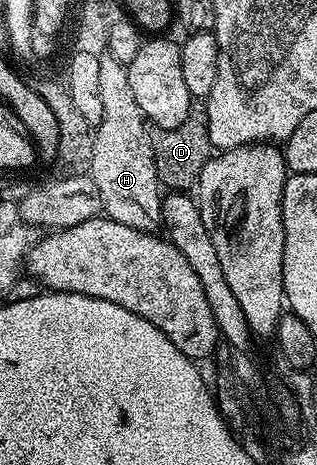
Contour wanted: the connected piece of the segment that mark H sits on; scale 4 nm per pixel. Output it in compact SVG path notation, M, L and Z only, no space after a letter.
M109 52L100 54L98 63L102 119L98 130L94 132L92 164L88 176L96 184L105 217L120 224L128 224L128 228L153 234L159 229L162 221L164 194L158 181L148 123L140 112L140 104L136 104L132 87L128 84L126 67Z

